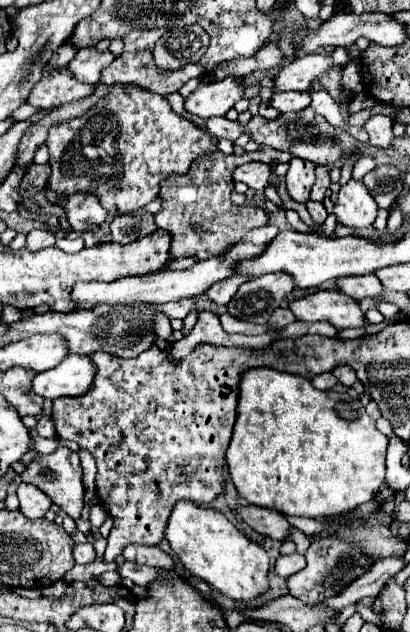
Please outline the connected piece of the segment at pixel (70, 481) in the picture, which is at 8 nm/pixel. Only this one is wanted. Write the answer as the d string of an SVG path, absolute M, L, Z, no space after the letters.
M58 447L52 455L38 455L34 461L26 465L26 471L20 477L22 481L36 485L40 491L44 491L52 499L52 503L56 503L68 517L72 517L74 521L80 519L86 487L82 483L82 465L78 453L70 451L68 447Z

